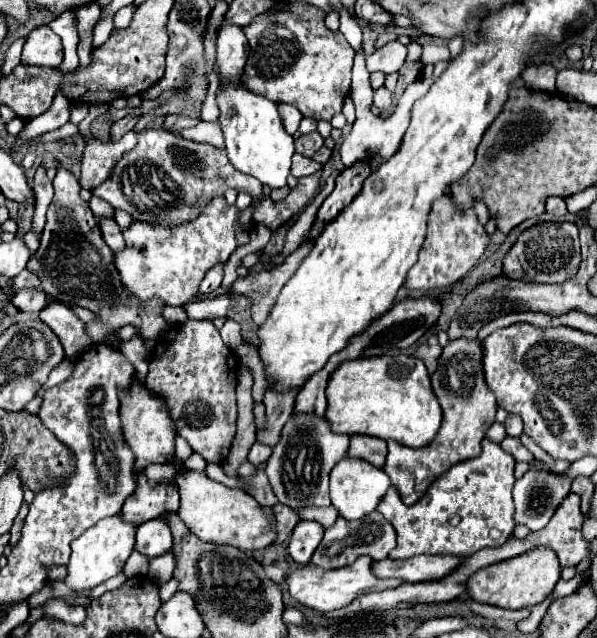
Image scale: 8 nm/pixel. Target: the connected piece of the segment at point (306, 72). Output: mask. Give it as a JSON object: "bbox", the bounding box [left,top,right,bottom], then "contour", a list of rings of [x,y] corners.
{"bbox":[244,6,354,120],"contour":[[[308,6],[308,12],[304,16],[292,14],[292,12],[276,12],[270,16],[260,16],[256,22],[248,24],[244,28],[244,34],[250,44],[250,56],[244,66],[244,86],[260,94],[276,104],[286,102],[296,106],[304,116],[314,118],[314,120],[332,120],[334,114],[342,112],[344,98],[350,92],[350,72],[352,72],[352,60],[354,60],[354,50],[342,36],[342,32],[332,32],[324,24],[324,12],[318,12],[320,8]]]}

